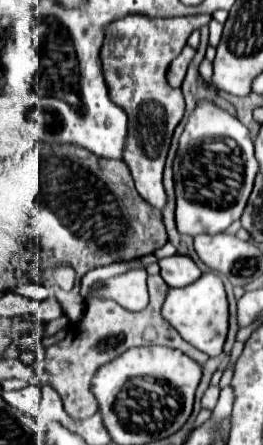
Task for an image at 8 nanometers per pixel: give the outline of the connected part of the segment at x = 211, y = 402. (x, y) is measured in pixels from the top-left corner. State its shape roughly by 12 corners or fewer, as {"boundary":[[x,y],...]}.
{"boundary":[[209,387],[201,399],[201,409],[215,407],[219,387]]}

